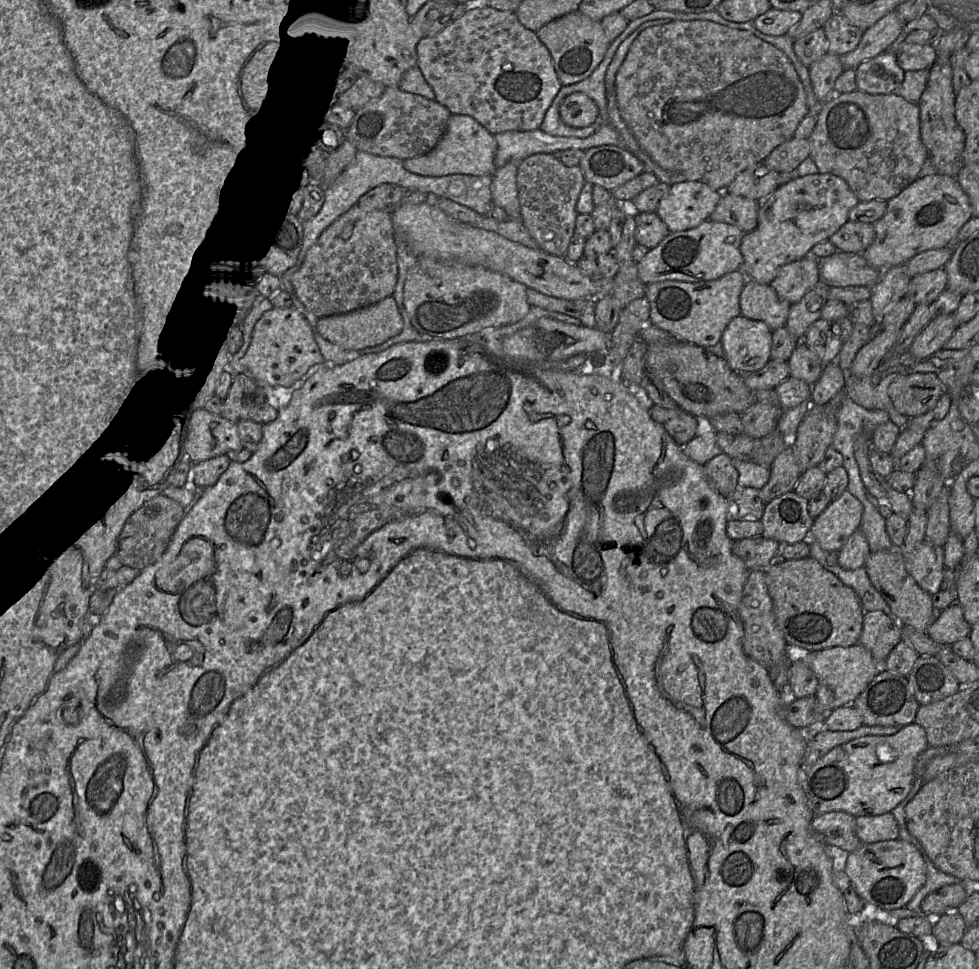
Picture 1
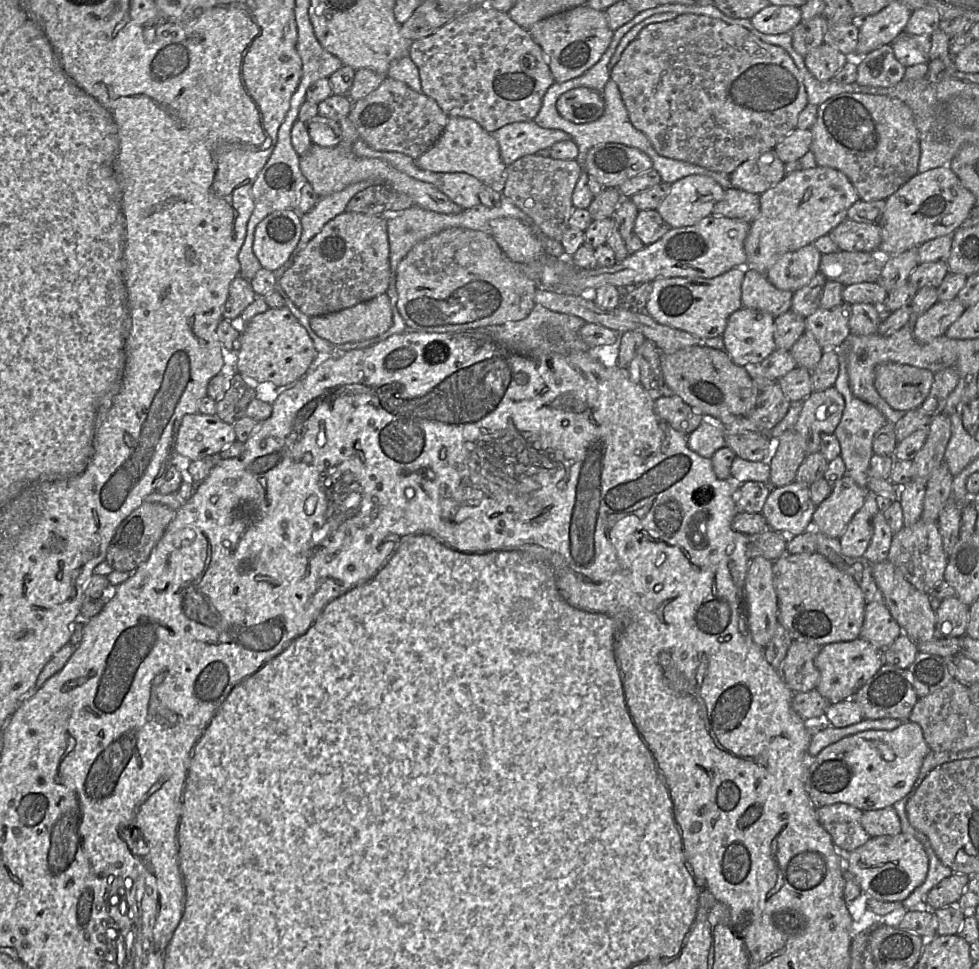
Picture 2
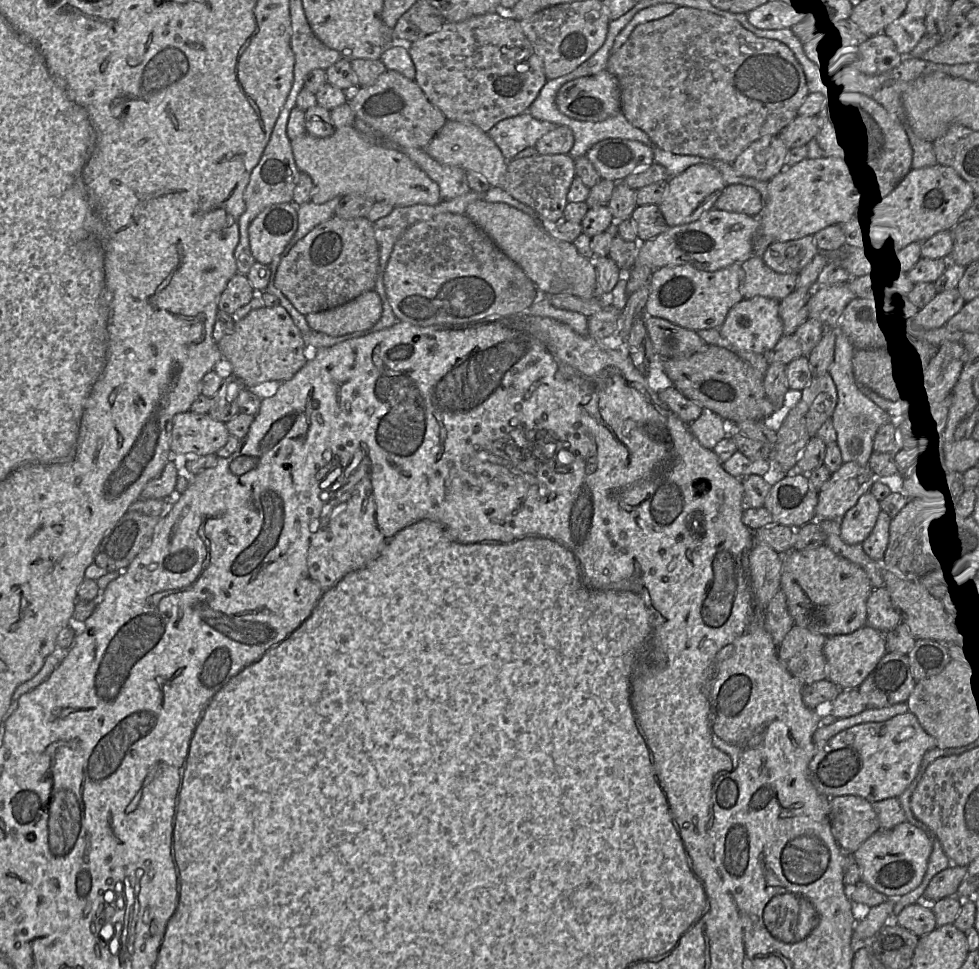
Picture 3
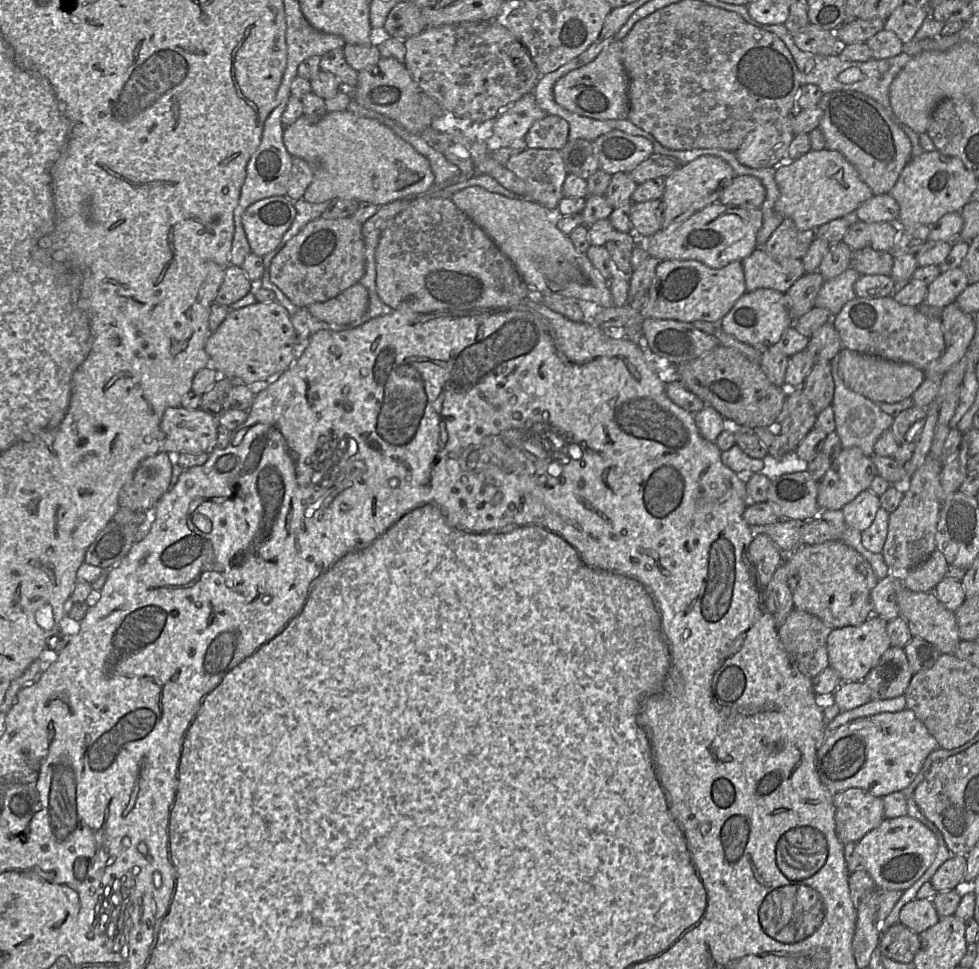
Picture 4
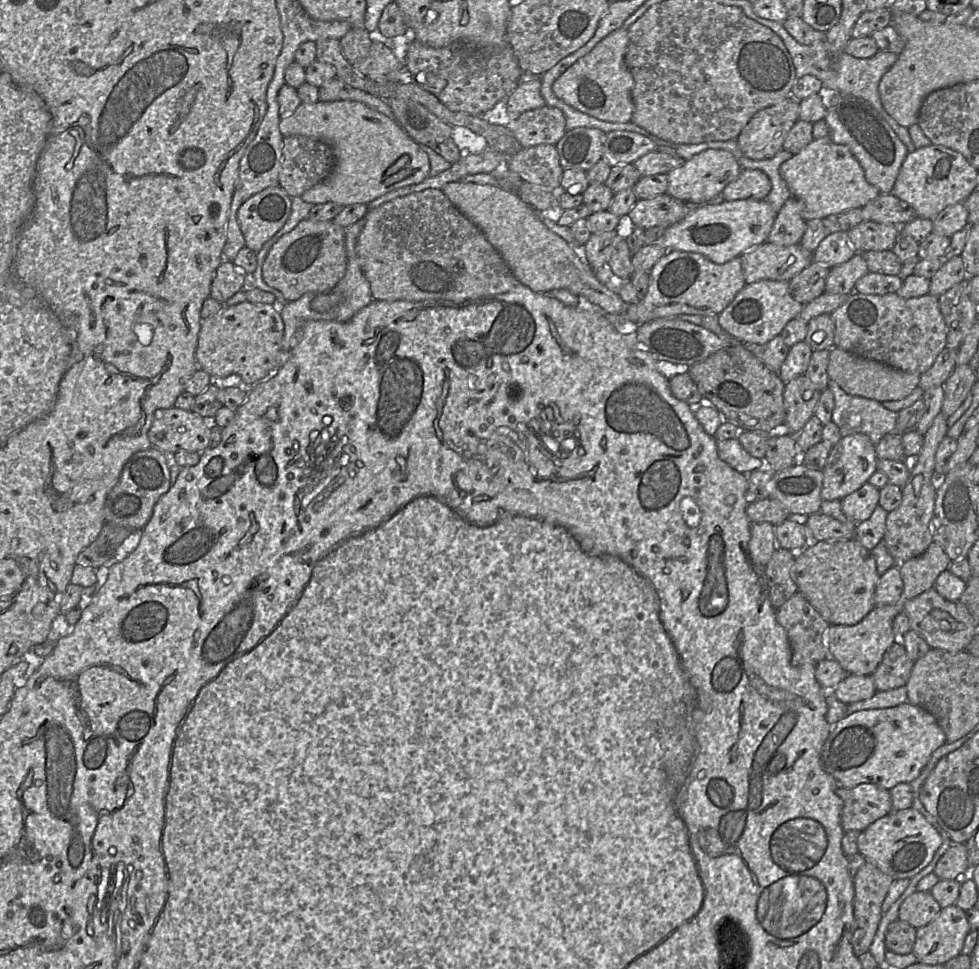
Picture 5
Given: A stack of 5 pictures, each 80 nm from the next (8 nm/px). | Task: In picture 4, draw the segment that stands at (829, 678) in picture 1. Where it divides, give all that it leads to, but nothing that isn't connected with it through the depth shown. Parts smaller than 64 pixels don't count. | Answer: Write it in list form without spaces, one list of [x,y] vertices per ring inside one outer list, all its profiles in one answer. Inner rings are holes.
[[[873,614],[859,626],[846,626],[831,630],[827,638],[829,666],[836,670],[842,682],[863,681],[877,665],[881,656],[891,646],[887,624],[888,621]]]

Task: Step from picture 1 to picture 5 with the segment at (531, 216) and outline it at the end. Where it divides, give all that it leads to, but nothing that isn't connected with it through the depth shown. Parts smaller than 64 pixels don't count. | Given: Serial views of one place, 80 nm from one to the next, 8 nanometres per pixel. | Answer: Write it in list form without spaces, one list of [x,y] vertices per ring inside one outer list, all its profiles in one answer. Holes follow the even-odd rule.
[[[540,144],[523,148],[508,159],[506,168],[519,175],[523,181],[555,194],[561,189],[564,168],[554,145]]]

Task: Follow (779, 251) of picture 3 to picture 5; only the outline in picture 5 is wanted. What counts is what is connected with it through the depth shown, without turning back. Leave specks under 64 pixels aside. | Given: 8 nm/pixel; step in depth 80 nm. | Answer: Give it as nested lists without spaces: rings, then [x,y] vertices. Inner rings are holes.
[[[791,196],[777,213],[767,242],[782,246],[800,244],[806,227],[802,205],[797,198]]]

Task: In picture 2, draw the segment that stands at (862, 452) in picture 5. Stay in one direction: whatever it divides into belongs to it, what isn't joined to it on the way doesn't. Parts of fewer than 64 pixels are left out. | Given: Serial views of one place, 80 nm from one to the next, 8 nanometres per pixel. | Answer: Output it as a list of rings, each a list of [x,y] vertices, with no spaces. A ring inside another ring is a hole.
[[[846,474],[832,488],[830,495],[819,504],[812,517],[812,529],[839,539],[847,525],[863,506],[867,489],[858,486]]]

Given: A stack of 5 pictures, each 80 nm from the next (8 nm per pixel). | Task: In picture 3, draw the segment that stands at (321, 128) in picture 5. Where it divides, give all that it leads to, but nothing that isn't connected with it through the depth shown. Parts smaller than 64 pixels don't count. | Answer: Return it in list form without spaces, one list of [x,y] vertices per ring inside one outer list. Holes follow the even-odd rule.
[[[354,126],[337,128],[330,137],[317,138],[307,133],[290,142],[296,166],[313,181],[311,202],[315,204],[323,204],[335,197],[346,195],[360,195],[374,202],[386,202],[395,207],[418,204],[434,206],[443,201],[438,184],[406,154],[386,147],[383,141],[367,139]]]

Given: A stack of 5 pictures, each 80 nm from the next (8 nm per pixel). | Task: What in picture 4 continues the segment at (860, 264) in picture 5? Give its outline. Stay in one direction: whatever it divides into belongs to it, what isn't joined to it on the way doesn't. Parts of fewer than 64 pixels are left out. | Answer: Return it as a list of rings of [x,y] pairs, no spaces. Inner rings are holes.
[[[849,267],[839,276],[824,281],[815,306],[829,310],[833,318],[847,302],[856,297],[854,284],[860,276],[855,269]]]

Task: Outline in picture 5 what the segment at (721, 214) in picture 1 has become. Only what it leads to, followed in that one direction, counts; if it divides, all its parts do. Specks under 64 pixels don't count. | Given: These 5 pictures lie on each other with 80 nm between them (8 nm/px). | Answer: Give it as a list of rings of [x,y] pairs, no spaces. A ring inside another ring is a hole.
[[[746,169],[729,183],[722,192],[725,201],[744,199],[765,200],[771,191],[771,181],[759,169]]]

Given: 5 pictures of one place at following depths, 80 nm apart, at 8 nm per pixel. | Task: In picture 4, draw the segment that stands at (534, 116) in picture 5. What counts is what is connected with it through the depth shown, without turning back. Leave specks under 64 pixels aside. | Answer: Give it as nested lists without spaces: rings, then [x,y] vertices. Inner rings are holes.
[[[546,115],[536,121],[524,138],[527,147],[560,151],[568,142],[569,124],[561,117]]]

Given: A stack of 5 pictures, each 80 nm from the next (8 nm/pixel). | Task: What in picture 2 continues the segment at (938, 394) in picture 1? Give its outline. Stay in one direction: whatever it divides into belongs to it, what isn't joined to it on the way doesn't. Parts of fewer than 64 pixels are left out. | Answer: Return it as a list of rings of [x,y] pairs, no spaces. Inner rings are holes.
[[[882,363],[874,370],[874,387],[895,410],[919,408],[927,399],[934,374],[924,368],[905,364]]]

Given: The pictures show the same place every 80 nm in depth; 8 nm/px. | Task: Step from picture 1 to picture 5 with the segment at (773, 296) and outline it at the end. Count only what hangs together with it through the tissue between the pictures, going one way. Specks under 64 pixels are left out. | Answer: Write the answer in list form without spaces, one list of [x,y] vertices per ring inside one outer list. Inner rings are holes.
[[[764,242],[763,244],[745,252],[740,257],[742,258],[746,284],[761,280],[790,282],[793,277],[813,262],[814,253],[804,249],[801,244],[782,246],[770,242]]]

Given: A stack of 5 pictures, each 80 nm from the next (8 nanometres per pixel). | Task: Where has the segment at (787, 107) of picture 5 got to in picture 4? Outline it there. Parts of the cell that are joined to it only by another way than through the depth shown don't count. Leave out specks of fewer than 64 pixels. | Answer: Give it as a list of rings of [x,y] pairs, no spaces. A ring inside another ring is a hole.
[[[791,114],[755,128],[735,151],[737,160],[755,169],[778,167],[781,160],[789,158],[789,145],[795,136],[793,121]]]

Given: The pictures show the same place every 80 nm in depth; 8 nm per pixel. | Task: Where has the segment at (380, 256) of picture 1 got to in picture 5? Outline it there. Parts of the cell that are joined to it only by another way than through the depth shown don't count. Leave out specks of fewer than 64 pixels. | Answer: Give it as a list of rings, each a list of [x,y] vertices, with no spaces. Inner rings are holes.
[[[301,221],[292,231],[280,237],[269,251],[262,268],[265,283],[282,293],[286,302],[305,294],[333,290],[347,269],[345,228],[332,221]]]

